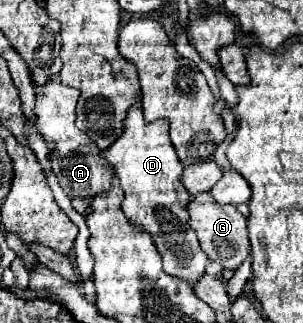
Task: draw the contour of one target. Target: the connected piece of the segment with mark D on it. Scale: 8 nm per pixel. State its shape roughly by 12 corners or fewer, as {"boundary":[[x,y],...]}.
{"boundary":[[140,103],[104,157],[122,211],[152,235],[164,271],[194,287],[208,257],[168,121]]}

